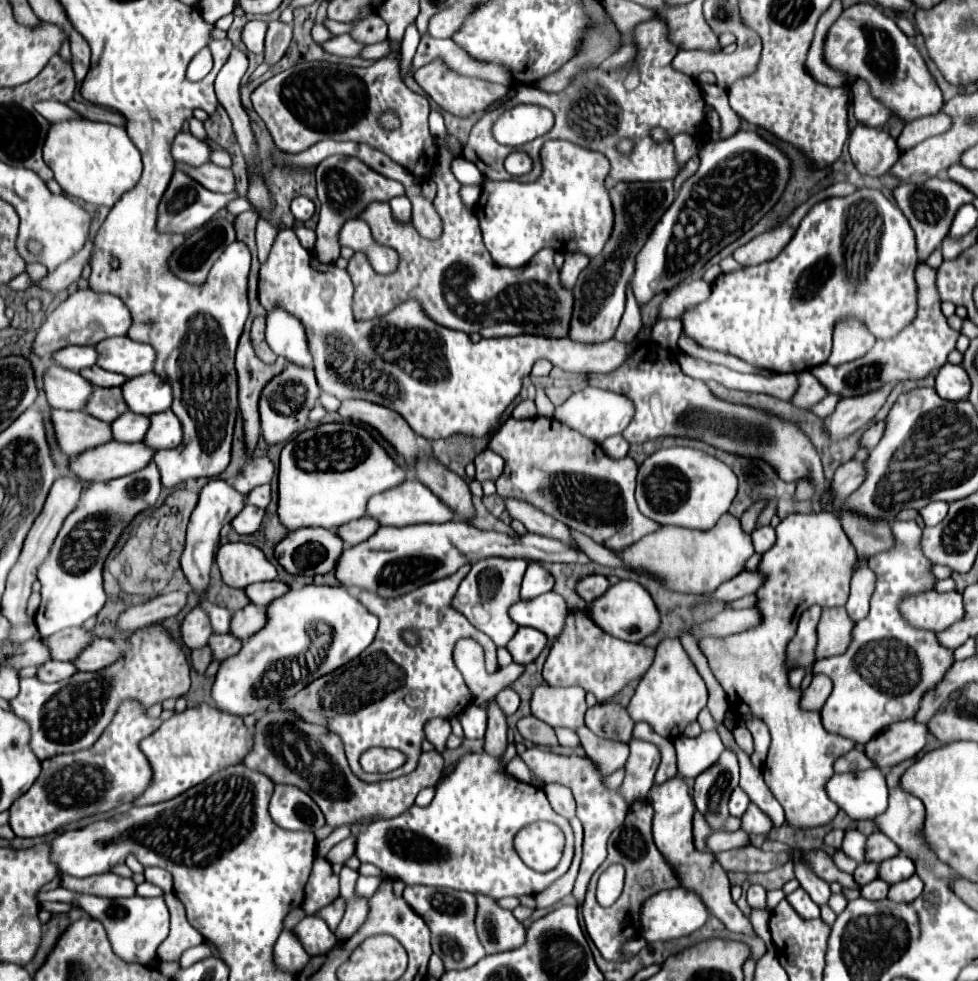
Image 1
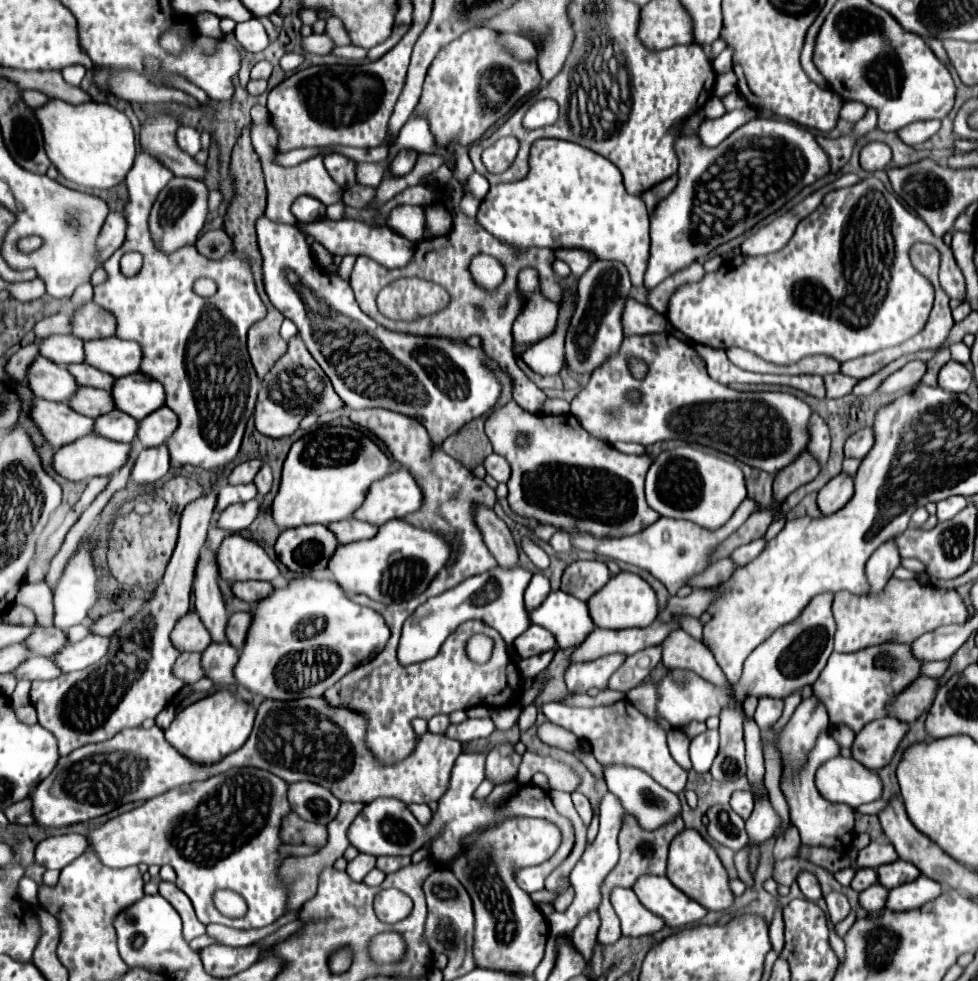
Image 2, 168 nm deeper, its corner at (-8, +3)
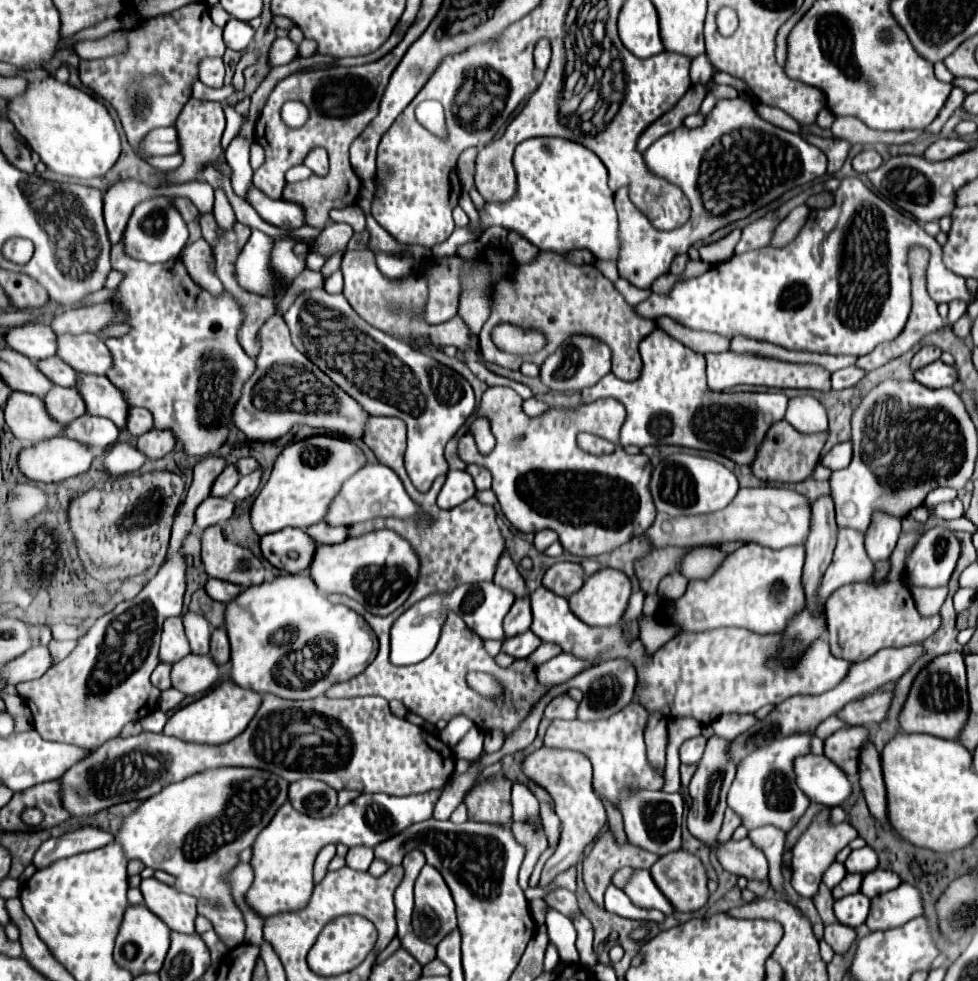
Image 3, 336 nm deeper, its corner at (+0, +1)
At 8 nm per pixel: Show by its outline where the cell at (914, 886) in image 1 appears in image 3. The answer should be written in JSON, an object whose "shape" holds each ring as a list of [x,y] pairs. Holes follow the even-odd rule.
{"shape":[[[900,884],[898,888],[880,894],[872,900],[872,910],[868,914],[870,930],[890,930],[904,926],[916,916],[924,914],[924,900],[916,886]]]}

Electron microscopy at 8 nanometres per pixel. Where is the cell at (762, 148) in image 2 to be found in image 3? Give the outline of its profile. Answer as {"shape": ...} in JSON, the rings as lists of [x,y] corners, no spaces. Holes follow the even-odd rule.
{"shape":[[[742,96],[718,100],[702,128],[680,126],[676,132],[656,140],[644,152],[644,160],[656,174],[684,192],[692,212],[684,226],[664,232],[652,226],[648,216],[630,202],[628,190],[616,192],[614,200],[620,220],[620,238],[624,238],[618,272],[620,278],[626,278],[636,288],[650,288],[656,278],[668,272],[674,256],[688,252],[690,246],[706,240],[716,230],[748,218],[794,186],[824,176],[828,164],[826,154],[808,144],[800,134],[782,130],[758,118],[754,104]]]}

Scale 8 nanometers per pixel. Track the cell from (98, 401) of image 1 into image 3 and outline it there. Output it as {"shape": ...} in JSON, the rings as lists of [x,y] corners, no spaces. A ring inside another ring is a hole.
{"shape":[[[54,386],[50,394],[44,396],[44,402],[48,412],[52,412],[54,418],[60,418],[60,422],[72,422],[86,414],[86,404],[76,388]]]}

